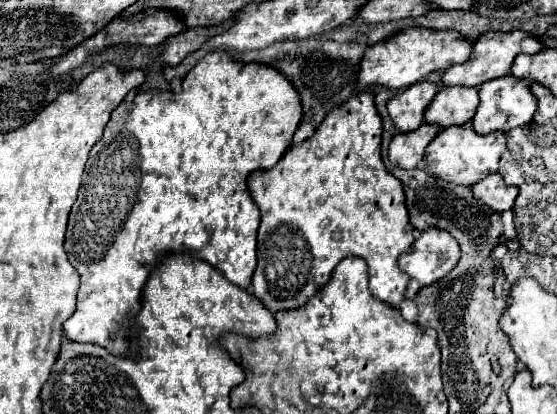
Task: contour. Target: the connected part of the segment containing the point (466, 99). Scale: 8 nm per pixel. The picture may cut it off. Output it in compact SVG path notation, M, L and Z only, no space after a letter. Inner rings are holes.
M443 87L427 107L425 123L439 125L441 129L465 125L473 119L477 105L479 97L475 87Z

